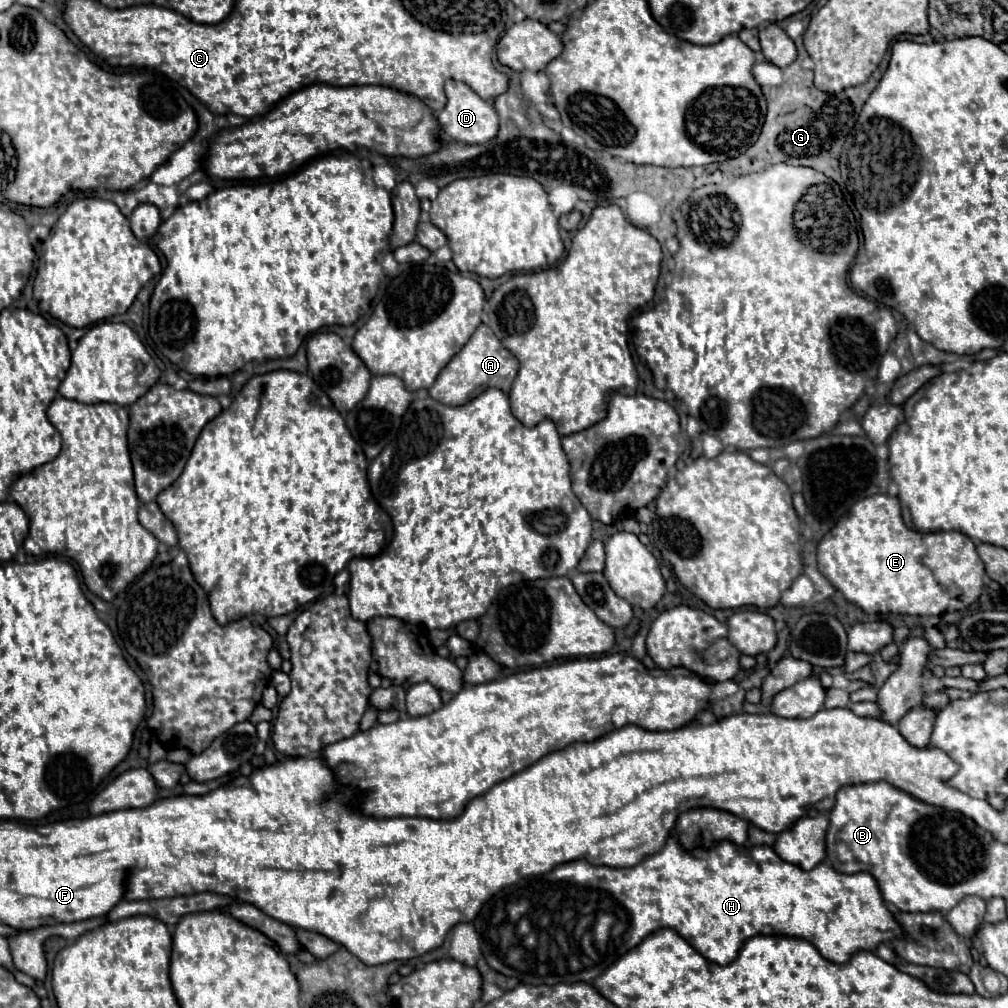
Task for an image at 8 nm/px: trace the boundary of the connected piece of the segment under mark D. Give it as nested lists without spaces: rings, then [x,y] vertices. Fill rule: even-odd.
[[[447,80],[445,82],[445,94],[447,94],[447,106],[441,112],[435,112],[434,117],[441,127],[441,142],[443,139],[465,142],[465,144],[487,144],[497,138],[499,130],[499,118],[495,108],[479,98],[465,82]]]

